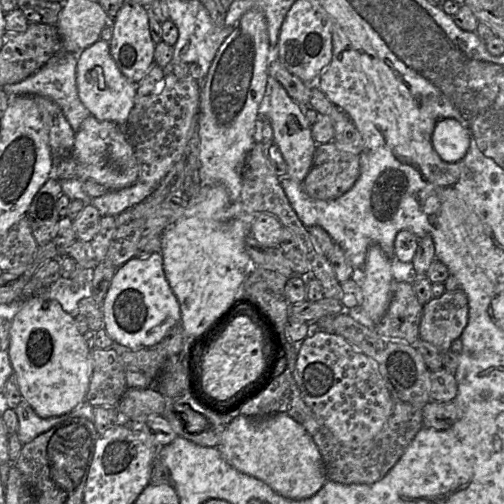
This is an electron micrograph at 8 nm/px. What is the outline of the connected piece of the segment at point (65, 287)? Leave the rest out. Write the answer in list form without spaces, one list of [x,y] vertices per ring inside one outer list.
[[[60,277],[56,282],[33,296],[57,300],[63,309],[75,318],[79,313],[79,300],[92,296],[92,281],[87,281],[82,288],[78,288],[69,278]]]

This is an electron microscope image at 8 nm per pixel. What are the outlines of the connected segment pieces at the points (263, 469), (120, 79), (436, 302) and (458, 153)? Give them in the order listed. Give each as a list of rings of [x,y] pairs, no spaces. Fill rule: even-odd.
[[[283,413],[256,418],[239,414],[226,426],[217,448],[230,466],[261,480],[287,499],[310,498],[327,481],[320,452],[312,437],[299,423]]]
[[[99,39],[78,54],[76,68],[78,95],[90,115],[99,121],[125,126],[137,98],[137,84],[126,78],[110,54],[110,44]]]
[[[462,289],[445,292],[441,297],[431,299],[423,305],[423,313],[419,326],[419,339],[431,343],[441,353],[450,350],[454,340],[460,338],[468,322],[469,303]]]
[[[443,119],[434,128],[432,146],[444,162],[455,163],[467,153],[468,132],[457,120]]]

